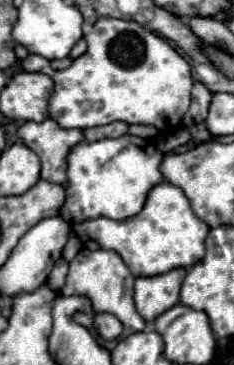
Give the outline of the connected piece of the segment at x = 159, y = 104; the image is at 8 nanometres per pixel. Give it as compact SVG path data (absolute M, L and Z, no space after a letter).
M102 17L94 23L92 31L84 37L88 43L88 51L72 61L72 65L64 71L54 71L50 67L50 61L40 55L28 55L22 61L24 71L40 71L46 73L54 81L54 93L48 105L50 117L64 129L76 127L98 127L108 125L114 121L124 123L138 123L138 125L150 125L156 127L162 135L174 133L178 127L182 127L184 113L190 107L190 91L192 91L192 71L190 65L156 33L146 31L136 21L124 21L124 19L112 19Z

